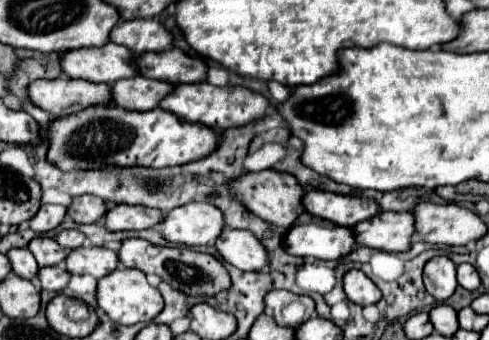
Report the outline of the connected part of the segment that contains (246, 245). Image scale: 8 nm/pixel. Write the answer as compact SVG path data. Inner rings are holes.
M224 229L216 247L224 261L236 265L242 271L258 271L268 267L266 247L254 233L244 229Z

